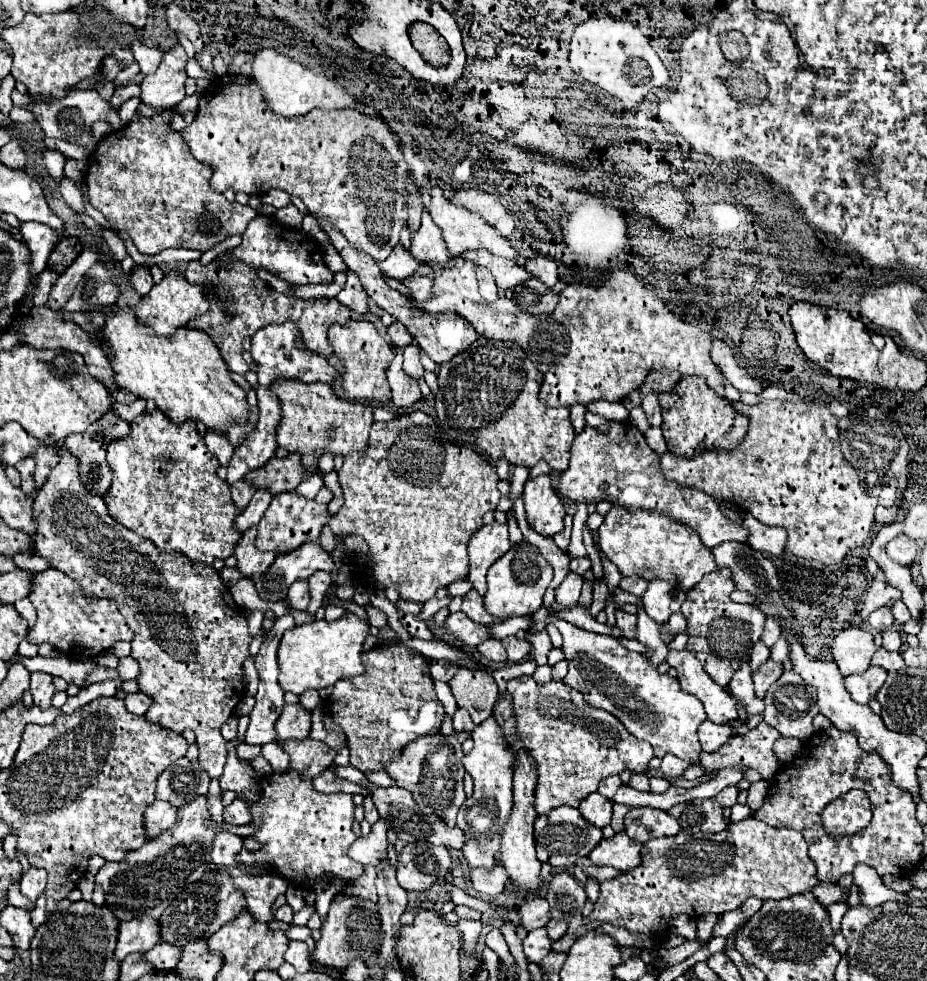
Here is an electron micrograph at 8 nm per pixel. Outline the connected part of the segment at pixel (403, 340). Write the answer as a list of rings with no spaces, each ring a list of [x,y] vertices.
[[[393,322],[389,328],[387,328],[387,336],[389,340],[395,344],[395,346],[407,346],[407,344],[413,344],[413,336],[407,332],[407,328],[403,328],[401,322]]]

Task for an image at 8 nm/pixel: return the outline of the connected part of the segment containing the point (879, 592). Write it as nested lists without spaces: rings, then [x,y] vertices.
[[[879,570],[873,578],[873,584],[871,584],[869,592],[867,592],[867,600],[863,604],[861,616],[863,616],[863,620],[867,620],[873,610],[877,610],[881,606],[891,606],[898,600],[901,600],[901,592],[897,588],[889,586],[887,580],[885,580],[883,570]]]

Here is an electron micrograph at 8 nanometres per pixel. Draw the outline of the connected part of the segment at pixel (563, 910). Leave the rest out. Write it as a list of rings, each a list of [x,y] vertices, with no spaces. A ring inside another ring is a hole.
[[[555,874],[553,880],[547,884],[547,894],[545,894],[549,906],[551,906],[551,916],[553,918],[565,918],[569,920],[569,930],[567,934],[553,942],[553,950],[557,952],[567,952],[573,946],[573,940],[589,932],[591,926],[583,926],[583,904],[587,900],[583,886],[577,884],[577,880],[567,874]]]

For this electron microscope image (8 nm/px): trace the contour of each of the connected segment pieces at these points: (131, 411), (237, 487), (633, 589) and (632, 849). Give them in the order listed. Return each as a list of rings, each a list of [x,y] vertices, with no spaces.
[[[137,398],[137,400],[131,402],[131,404],[119,404],[119,402],[115,402],[115,404],[113,404],[113,410],[115,410],[115,414],[123,416],[123,420],[131,422],[133,418],[137,418],[139,414],[145,412],[145,400]]]
[[[243,480],[231,484],[231,494],[233,494],[233,502],[237,508],[245,508],[251,502],[251,496],[255,494],[255,488]]]
[[[637,574],[635,576],[627,576],[627,578],[621,578],[619,588],[625,590],[625,592],[631,592],[635,596],[643,596],[645,590],[647,590],[647,580],[637,576]]]
[[[617,832],[613,838],[603,838],[595,850],[589,854],[589,860],[597,866],[613,866],[621,872],[633,870],[641,864],[643,844],[629,840],[625,832]]]

